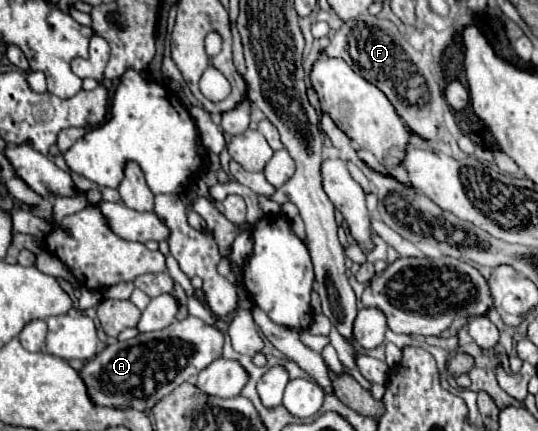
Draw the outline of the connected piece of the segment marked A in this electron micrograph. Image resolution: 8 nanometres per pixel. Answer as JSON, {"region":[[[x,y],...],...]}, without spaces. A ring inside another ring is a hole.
{"region":[[[188,316],[184,320],[176,320],[164,330],[138,334],[132,340],[106,346],[100,354],[82,366],[80,378],[84,380],[94,406],[120,410],[134,408],[146,412],[182,382],[192,380],[210,362],[220,358],[222,344],[224,334],[220,330],[206,326],[206,322],[200,318]]]}

